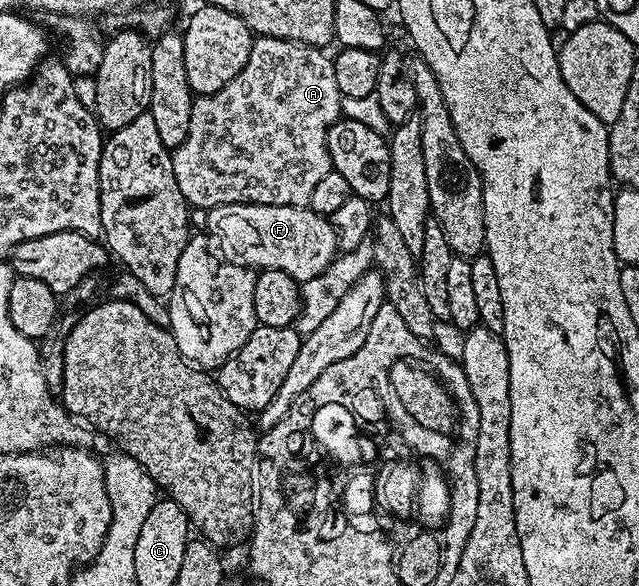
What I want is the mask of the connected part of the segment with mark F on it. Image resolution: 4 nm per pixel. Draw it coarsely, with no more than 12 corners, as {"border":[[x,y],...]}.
{"border":[[217,205],[205,232],[222,260],[299,283],[339,252],[304,205]]}

